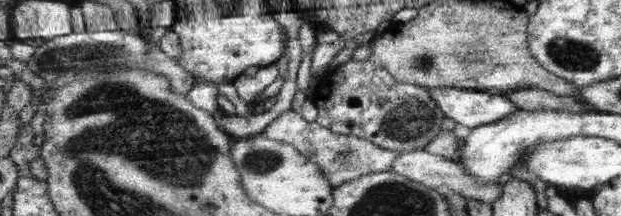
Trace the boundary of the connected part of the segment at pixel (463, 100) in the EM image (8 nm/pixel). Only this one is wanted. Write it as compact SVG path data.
M423 87L427 90L433 99L437 100L439 107L444 111L446 117L450 117L465 125L471 130L484 126L488 123L499 122L500 119L507 118L515 110L519 110L515 103L504 94L493 94L492 92L483 92L475 90L464 90L456 87Z

